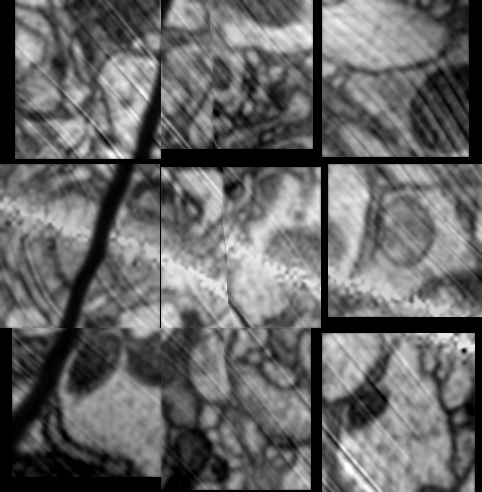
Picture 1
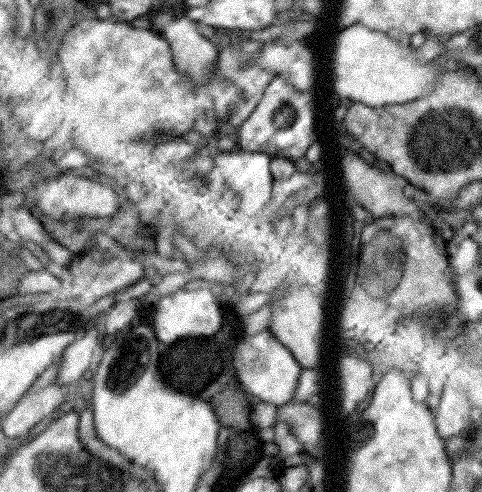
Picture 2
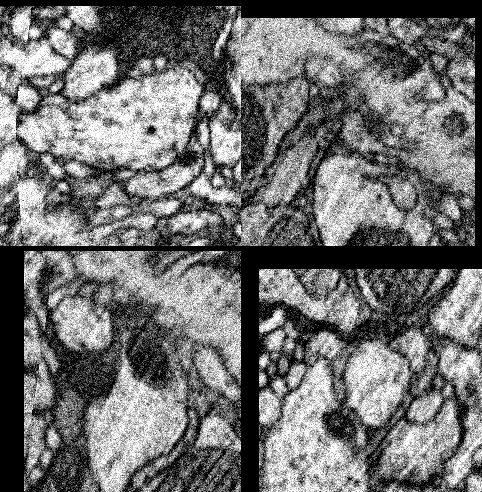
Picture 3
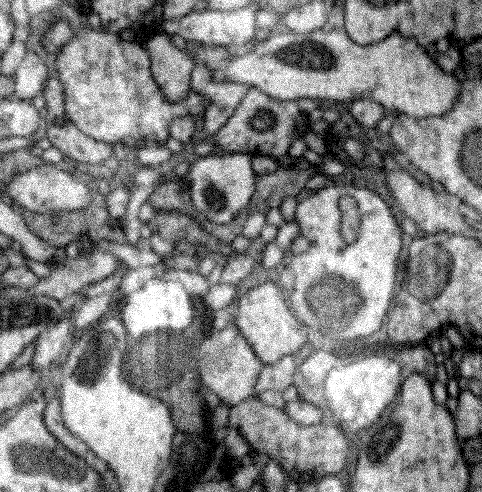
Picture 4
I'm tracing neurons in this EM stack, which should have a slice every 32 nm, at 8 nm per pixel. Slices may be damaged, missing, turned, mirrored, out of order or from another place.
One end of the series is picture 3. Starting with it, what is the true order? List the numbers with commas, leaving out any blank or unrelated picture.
3, 1, 2, 4

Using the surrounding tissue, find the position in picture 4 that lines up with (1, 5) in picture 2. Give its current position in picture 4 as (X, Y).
(0, 12)

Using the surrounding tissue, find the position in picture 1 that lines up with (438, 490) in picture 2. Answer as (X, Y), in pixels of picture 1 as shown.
(441, 462)

